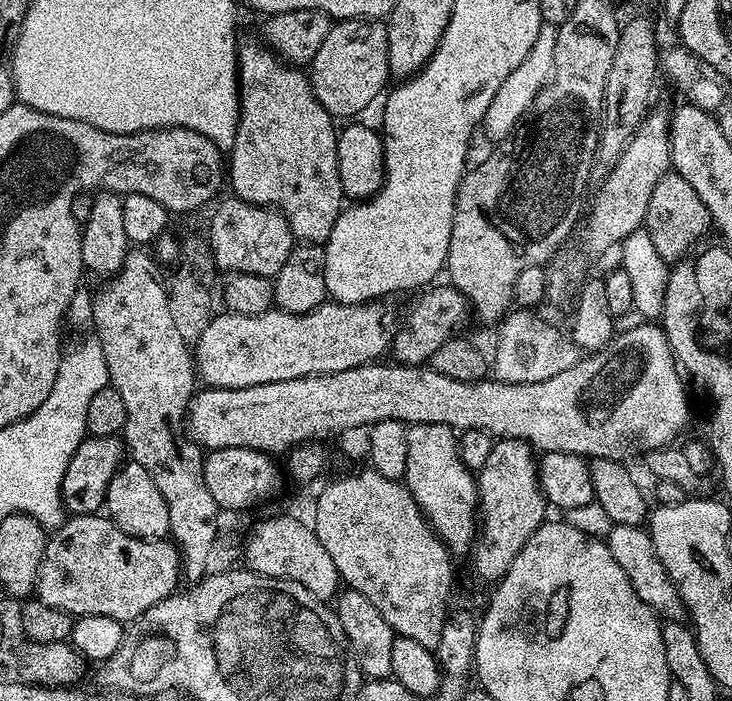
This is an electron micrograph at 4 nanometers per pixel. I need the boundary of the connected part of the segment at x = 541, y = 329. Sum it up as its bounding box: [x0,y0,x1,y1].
[490,310,581,384]

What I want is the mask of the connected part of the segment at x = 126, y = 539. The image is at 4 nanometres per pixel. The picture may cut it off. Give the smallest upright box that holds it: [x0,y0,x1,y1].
[34,514,181,622]

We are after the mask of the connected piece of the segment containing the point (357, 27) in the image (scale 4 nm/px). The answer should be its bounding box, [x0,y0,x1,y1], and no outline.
[310,18,390,117]

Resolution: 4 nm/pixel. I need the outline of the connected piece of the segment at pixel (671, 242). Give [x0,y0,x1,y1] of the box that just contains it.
[642,170,712,262]

